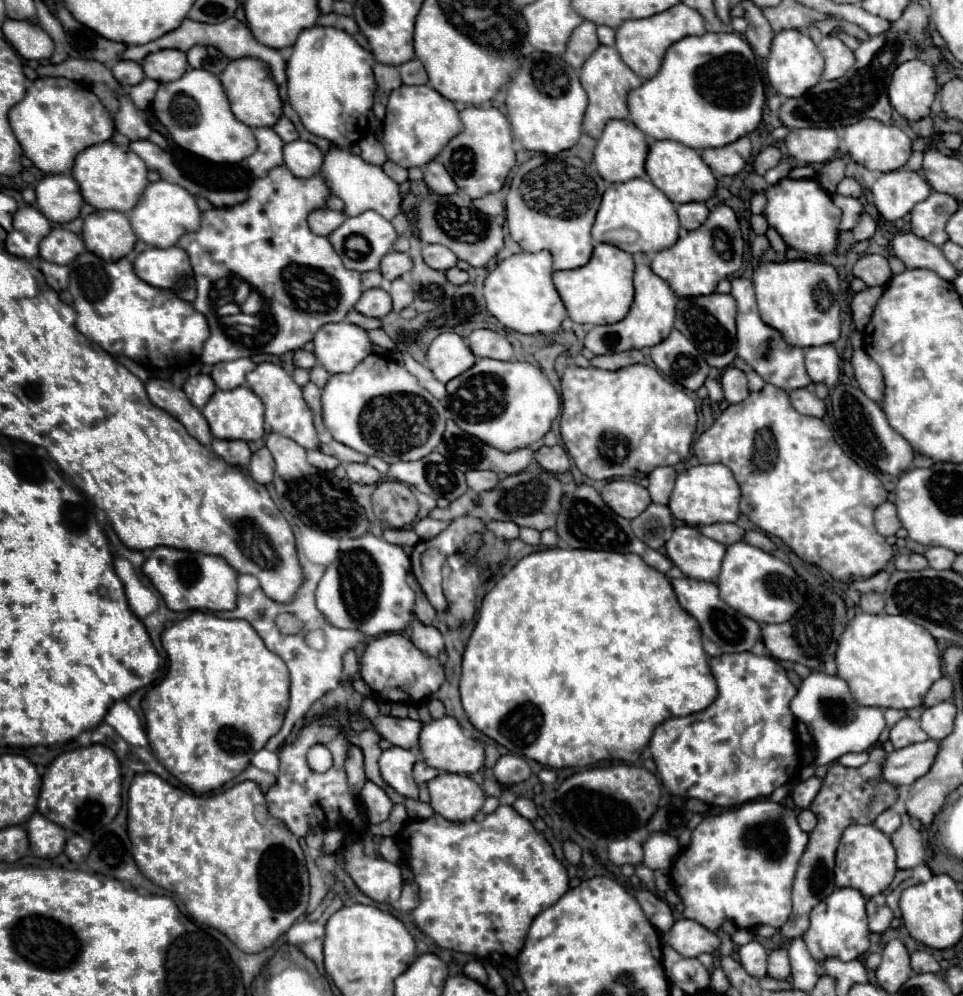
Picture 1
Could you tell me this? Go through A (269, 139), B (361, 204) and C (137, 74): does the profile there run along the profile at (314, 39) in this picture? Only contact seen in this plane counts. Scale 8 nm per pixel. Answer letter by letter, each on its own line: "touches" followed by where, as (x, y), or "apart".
A: apart
B: touches (339, 147)
C: apart

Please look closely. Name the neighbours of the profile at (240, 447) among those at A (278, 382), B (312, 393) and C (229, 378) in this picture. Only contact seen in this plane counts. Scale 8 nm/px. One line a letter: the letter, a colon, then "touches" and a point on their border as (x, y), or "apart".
A: apart
B: apart
C: apart

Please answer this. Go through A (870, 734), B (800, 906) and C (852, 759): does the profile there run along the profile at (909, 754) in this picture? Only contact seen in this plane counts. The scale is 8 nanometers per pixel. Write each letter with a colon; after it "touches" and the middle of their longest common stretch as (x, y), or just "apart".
A: apart
B: touches (881, 765)
C: apart

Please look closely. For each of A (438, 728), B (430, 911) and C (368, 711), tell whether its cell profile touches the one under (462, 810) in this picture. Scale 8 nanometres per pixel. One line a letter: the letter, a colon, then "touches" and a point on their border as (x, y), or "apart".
A: touches (456, 772)
B: touches (453, 820)
C: apart

